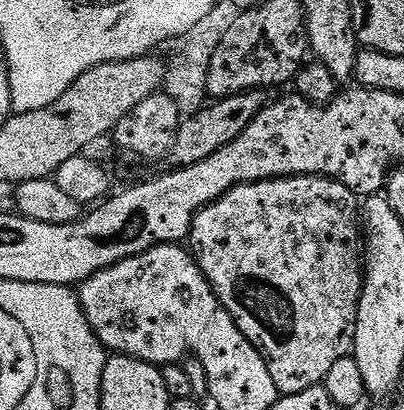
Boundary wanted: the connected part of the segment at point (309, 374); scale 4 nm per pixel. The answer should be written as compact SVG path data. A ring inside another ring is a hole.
M275 177L272 181L253 181L251 185L237 185L228 190L219 201L201 209L190 226L189 244L198 245L197 256L200 258L202 271L206 280L214 286L218 302L230 312L230 321L237 325L239 331L269 362L271 375L283 394L294 394L321 386L332 365L351 352L354 325L358 321L358 298L362 295L364 280L364 248L358 209L356 205L354 207L349 203L350 200L350 189L344 187L344 183L331 181L328 177Z

